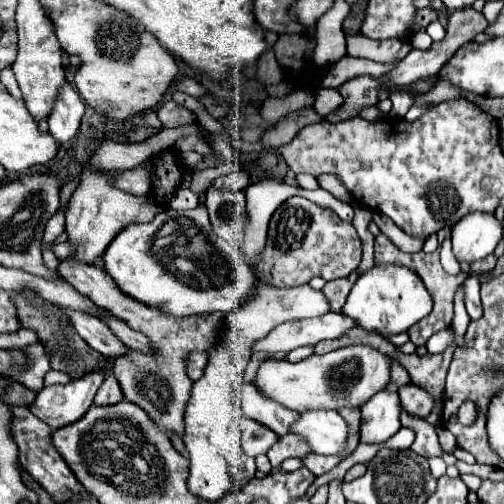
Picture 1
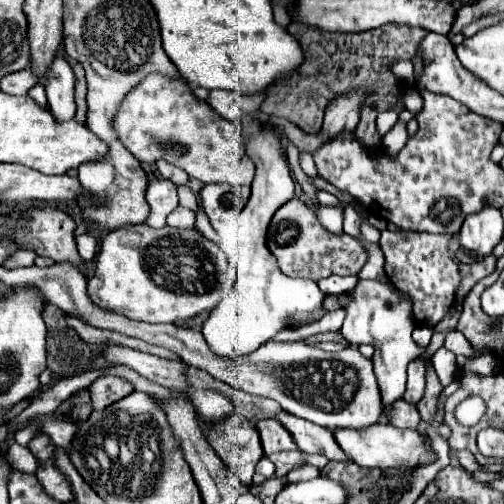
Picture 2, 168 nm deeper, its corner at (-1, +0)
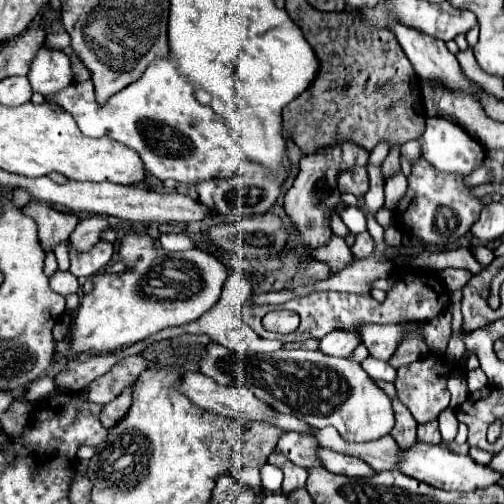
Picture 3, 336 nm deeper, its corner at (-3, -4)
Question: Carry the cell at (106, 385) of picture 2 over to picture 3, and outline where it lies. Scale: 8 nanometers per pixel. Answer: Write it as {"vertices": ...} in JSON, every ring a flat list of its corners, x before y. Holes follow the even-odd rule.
{"vertices":[[132,388,124,390,122,396,118,396,116,400,112,400,110,404,104,406,104,410,102,410,102,414,100,414,102,426,104,426,106,430,110,430,112,426,116,426,116,424,128,414,130,402,132,402]]}

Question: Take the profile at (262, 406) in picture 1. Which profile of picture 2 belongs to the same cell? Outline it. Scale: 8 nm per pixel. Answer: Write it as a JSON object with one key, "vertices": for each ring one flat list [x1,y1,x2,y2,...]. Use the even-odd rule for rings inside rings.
{"vertices":[[278,412,276,420,292,434,296,446,302,450,302,452,318,452,318,454,326,454,330,460,338,460,338,462,344,462,348,460,346,454,342,454,342,450,338,450,338,446,334,444,334,436,330,434,328,428,322,428,322,426,316,426,308,420,302,420,302,418,296,418,288,412]]}

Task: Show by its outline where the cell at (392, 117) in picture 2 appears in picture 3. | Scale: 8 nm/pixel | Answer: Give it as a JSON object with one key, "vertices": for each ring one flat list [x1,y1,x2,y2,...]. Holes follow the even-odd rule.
{"vertices":[[382,142,382,144,378,144,374,150,372,150,372,154,370,154,370,160,368,160,368,166,380,166,382,162,384,162,384,158,388,156,388,150,390,150,390,146,386,144,386,142]]}

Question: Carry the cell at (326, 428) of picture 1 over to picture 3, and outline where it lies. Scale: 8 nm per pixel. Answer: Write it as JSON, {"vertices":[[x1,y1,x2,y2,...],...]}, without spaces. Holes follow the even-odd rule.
{"vertices":[[416,442,412,448,402,452,402,462,400,462,400,472,416,478,424,484,430,484,434,488,442,490,456,490,456,492,472,492,480,488,488,488,500,482,502,474,494,472,490,466,480,466,476,464,468,454,456,454,446,448,446,444,432,444,424,446,424,442]]}

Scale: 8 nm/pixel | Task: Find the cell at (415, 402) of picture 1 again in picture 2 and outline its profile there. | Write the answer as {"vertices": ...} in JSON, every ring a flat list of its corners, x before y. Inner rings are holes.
{"vertices":[[398,400,392,406,390,412,390,424,398,426,398,428,416,428,416,424,420,422,420,414,416,404,410,404,406,400]]}

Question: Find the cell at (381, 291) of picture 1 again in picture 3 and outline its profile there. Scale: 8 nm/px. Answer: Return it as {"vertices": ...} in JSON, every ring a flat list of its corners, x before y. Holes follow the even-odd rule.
{"vertices":[[330,332,324,340,320,340,318,350,328,354,328,356,338,356,338,358,346,358,352,348,356,348,360,344,360,336,352,334,352,332]]}

